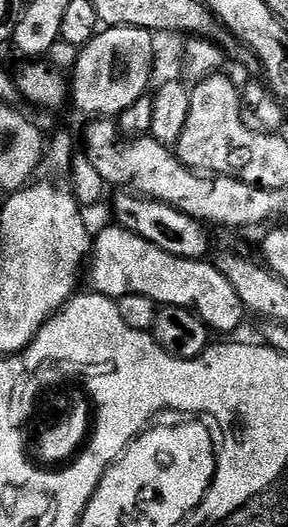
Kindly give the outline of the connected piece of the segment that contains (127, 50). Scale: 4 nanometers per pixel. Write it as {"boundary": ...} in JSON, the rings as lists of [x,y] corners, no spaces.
{"boundary":[[[111,26],[103,28],[87,45],[81,46],[78,60],[75,61],[72,70],[74,81],[72,77],[72,84],[68,89],[76,112],[83,113],[86,119],[114,119],[125,109],[132,107],[132,103],[147,96],[151,88],[150,78],[153,75],[152,34],[149,29]]]}

